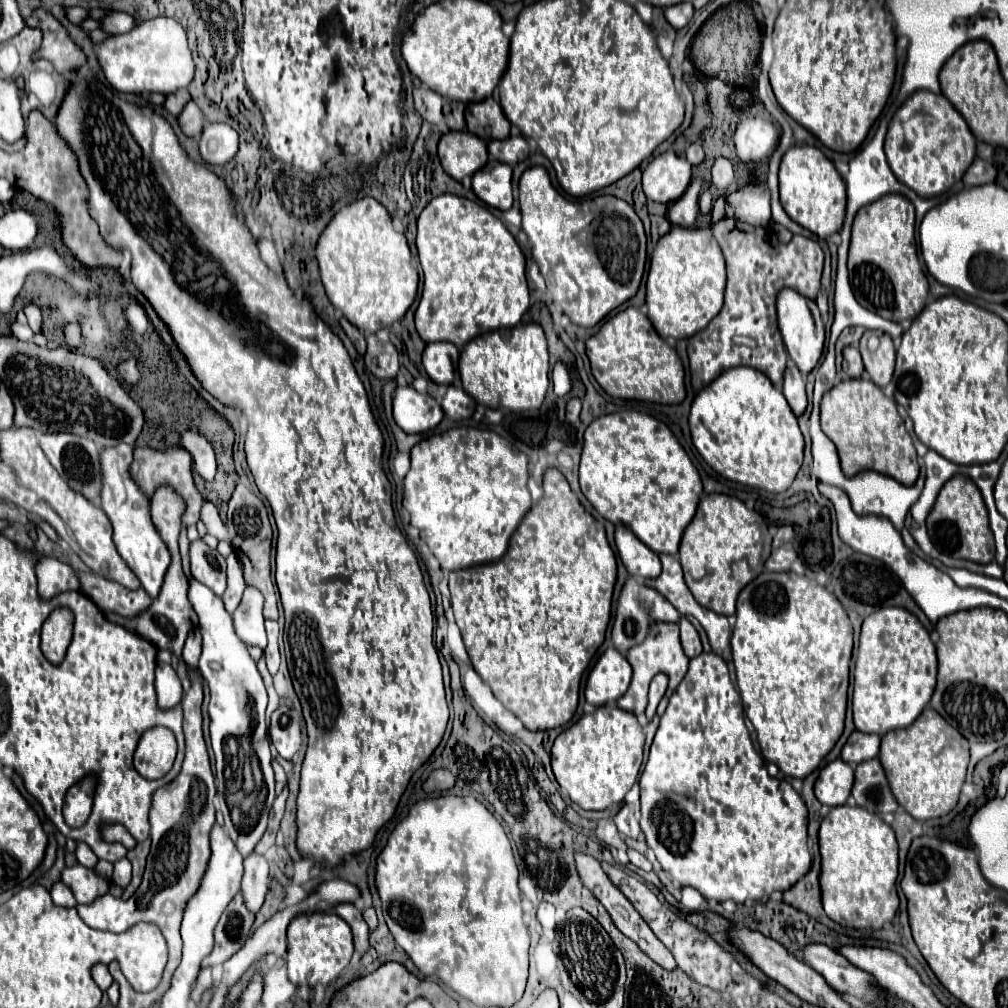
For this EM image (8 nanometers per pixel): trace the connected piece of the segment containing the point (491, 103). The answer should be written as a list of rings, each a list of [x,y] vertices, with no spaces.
[[[485,98],[481,102],[467,104],[465,120],[467,120],[469,132],[483,138],[485,142],[491,142],[491,138],[509,136],[511,124],[505,118],[499,102],[495,102],[493,98]]]

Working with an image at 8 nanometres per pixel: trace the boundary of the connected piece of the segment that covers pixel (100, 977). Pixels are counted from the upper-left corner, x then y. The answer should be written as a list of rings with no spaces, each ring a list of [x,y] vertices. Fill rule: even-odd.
[[[95,964],[93,966],[93,980],[97,982],[97,986],[101,990],[107,990],[111,986],[111,982],[113,982],[113,978],[111,978],[111,974],[109,974],[105,964]]]

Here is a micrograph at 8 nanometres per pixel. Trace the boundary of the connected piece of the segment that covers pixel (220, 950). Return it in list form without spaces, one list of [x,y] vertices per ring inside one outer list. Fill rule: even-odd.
[[[237,894],[229,902],[229,906],[225,908],[223,916],[219,918],[219,922],[215,926],[215,946],[213,946],[211,954],[203,958],[201,968],[217,966],[217,964],[223,964],[225,960],[229,960],[245,944],[251,924],[253,924],[253,914],[249,914],[249,910],[245,910],[243,898],[241,898],[241,894]]]

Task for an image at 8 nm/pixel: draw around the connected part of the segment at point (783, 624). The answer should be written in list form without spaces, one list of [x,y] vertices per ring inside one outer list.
[[[797,558],[789,571],[761,572],[737,598],[737,622],[731,636],[737,688],[757,732],[761,754],[789,778],[811,774],[843,734],[853,634],[843,606],[827,588],[829,578],[831,573],[823,568],[815,572]]]

